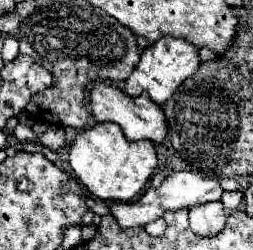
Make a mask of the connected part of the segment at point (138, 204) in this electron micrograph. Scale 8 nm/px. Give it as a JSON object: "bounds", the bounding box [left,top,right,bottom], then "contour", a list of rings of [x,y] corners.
{"bounds":[110,172,222,228],"contour":[[[176,172],[170,174],[160,188],[148,188],[138,200],[134,202],[114,202],[110,204],[110,212],[122,224],[122,228],[132,228],[132,226],[144,226],[160,216],[164,216],[166,210],[178,210],[178,208],[194,208],[200,204],[208,204],[214,200],[220,200],[222,188],[216,178],[202,178],[194,172]]]}

